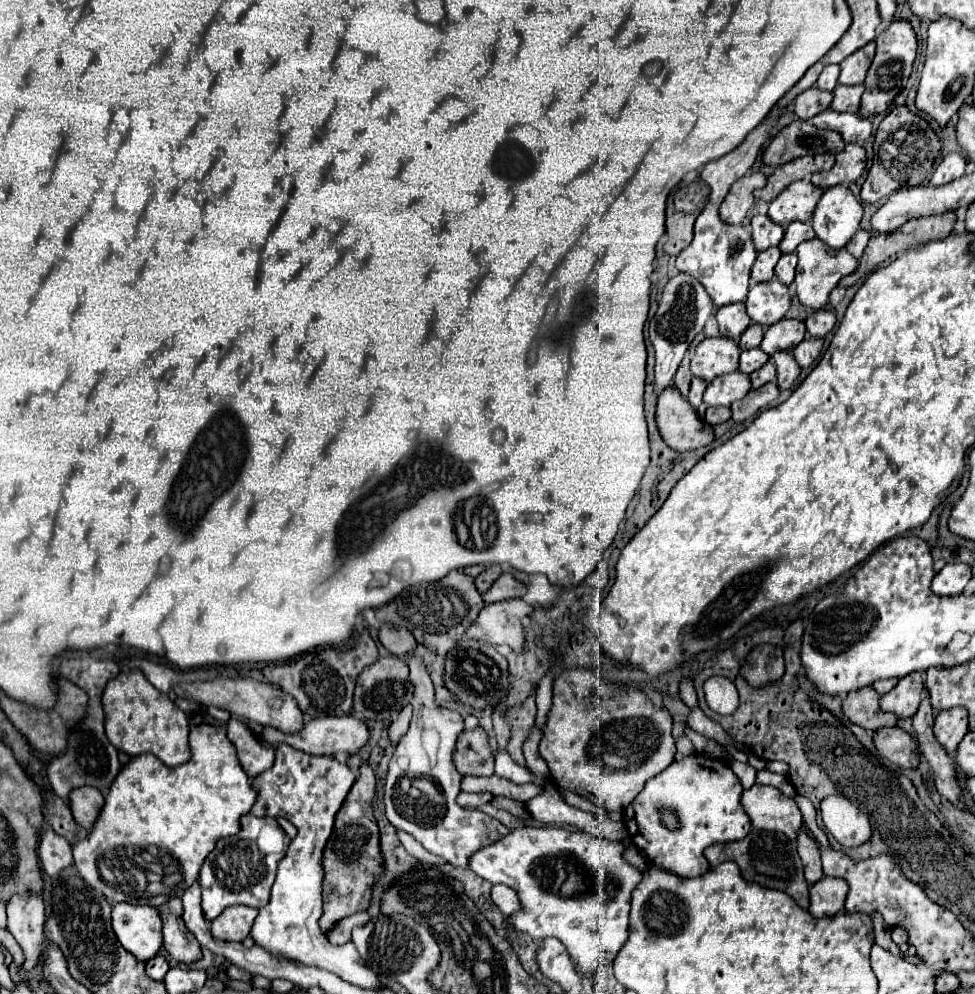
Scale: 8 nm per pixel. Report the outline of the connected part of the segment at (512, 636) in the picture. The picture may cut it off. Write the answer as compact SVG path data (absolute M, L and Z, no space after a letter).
M505 599L485 605L467 629L467 637L485 639L495 645L509 645L513 651L523 649L523 625L521 619L533 611L523 599Z

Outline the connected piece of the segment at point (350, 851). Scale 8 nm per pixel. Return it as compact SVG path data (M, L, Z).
M363 763L359 769L359 777L355 779L343 807L335 817L335 829L323 855L323 867L327 873L323 883L323 915L319 919L323 933L327 933L339 919L353 915L357 911L365 911L369 907L371 885L383 871L379 831L373 817L373 795L375 775L369 763Z

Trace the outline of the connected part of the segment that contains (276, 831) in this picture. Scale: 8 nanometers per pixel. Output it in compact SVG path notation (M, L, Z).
M247 813L239 823L239 833L217 841L199 873L199 883L203 889L203 913L209 921L231 905L247 905L255 909L265 907L275 881L277 863L285 855L285 833L275 819Z

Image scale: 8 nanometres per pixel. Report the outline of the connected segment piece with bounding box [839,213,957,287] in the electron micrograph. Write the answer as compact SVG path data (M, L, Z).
M941 213L941 215L933 215L933 217L923 217L923 219L907 221L903 227L899 227L899 229L897 229L897 231L893 231L893 233L873 235L873 237L871 237L871 241L869 241L869 245L867 245L867 249L865 249L865 253L863 253L863 257L859 259L859 267L857 267L857 271L855 271L855 273L851 273L849 277L843 277L843 279L839 281L839 285L841 285L841 287L851 287L851 285L855 285L861 277L865 277L867 273L875 271L875 269L877 269L879 265L883 265L887 259L891 259L891 257L895 257L895 255L899 255L899 253L903 253L905 249L915 247L915 245L919 245L919 243L923 243L923 241L943 239L943 237L951 235L955 219L957 219L957 215L955 215L955 213Z

